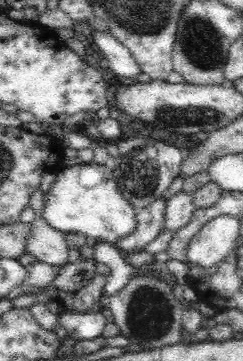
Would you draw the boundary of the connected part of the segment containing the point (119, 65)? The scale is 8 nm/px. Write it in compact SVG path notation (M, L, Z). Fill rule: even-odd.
M93 31L90 38L95 42L97 48L102 50L111 72L117 79L135 78L135 76L141 74L139 65L131 56L130 50L113 35Z

